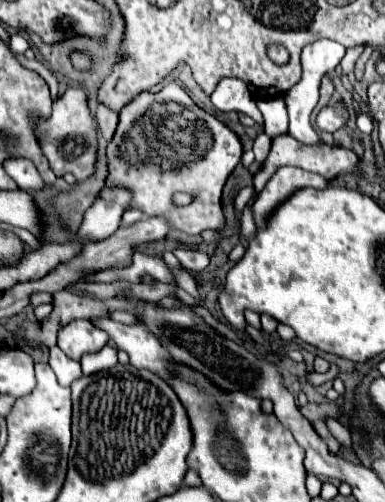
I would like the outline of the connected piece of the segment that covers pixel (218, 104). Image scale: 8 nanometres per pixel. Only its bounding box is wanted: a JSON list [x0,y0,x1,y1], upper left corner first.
[210,77,264,127]

